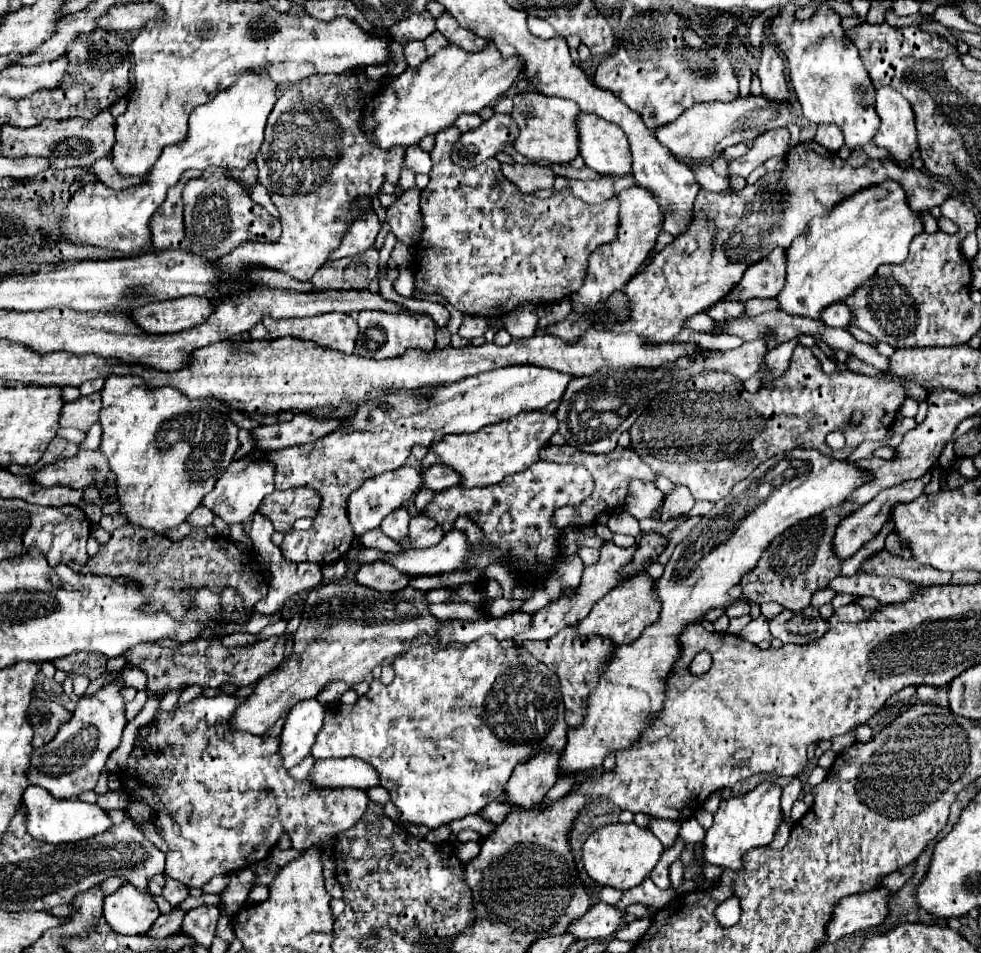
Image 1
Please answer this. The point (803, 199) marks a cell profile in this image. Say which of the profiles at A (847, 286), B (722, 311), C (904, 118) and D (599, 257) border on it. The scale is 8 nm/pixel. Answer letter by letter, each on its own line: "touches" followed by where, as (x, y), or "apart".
A: touches (852, 195)
B: touches (714, 303)
C: touches (895, 161)
D: touches (629, 280)

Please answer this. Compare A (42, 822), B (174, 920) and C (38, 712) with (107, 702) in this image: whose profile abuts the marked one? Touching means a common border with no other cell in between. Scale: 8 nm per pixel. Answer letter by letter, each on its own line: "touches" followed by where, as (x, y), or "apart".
A: touches (52, 793)
B: apart
C: touches (56, 733)

